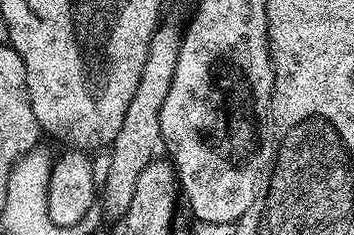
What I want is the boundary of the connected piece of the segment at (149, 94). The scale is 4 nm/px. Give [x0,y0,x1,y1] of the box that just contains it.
[98,20,182,219]

